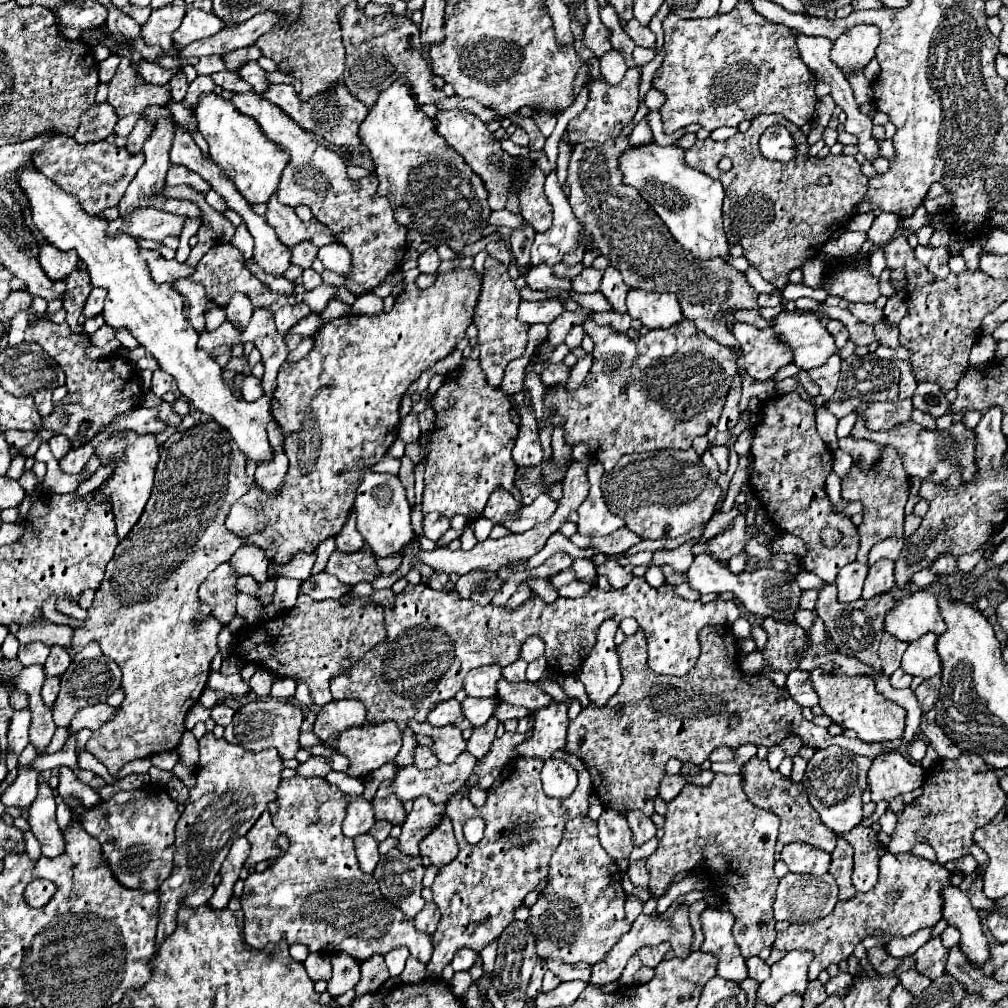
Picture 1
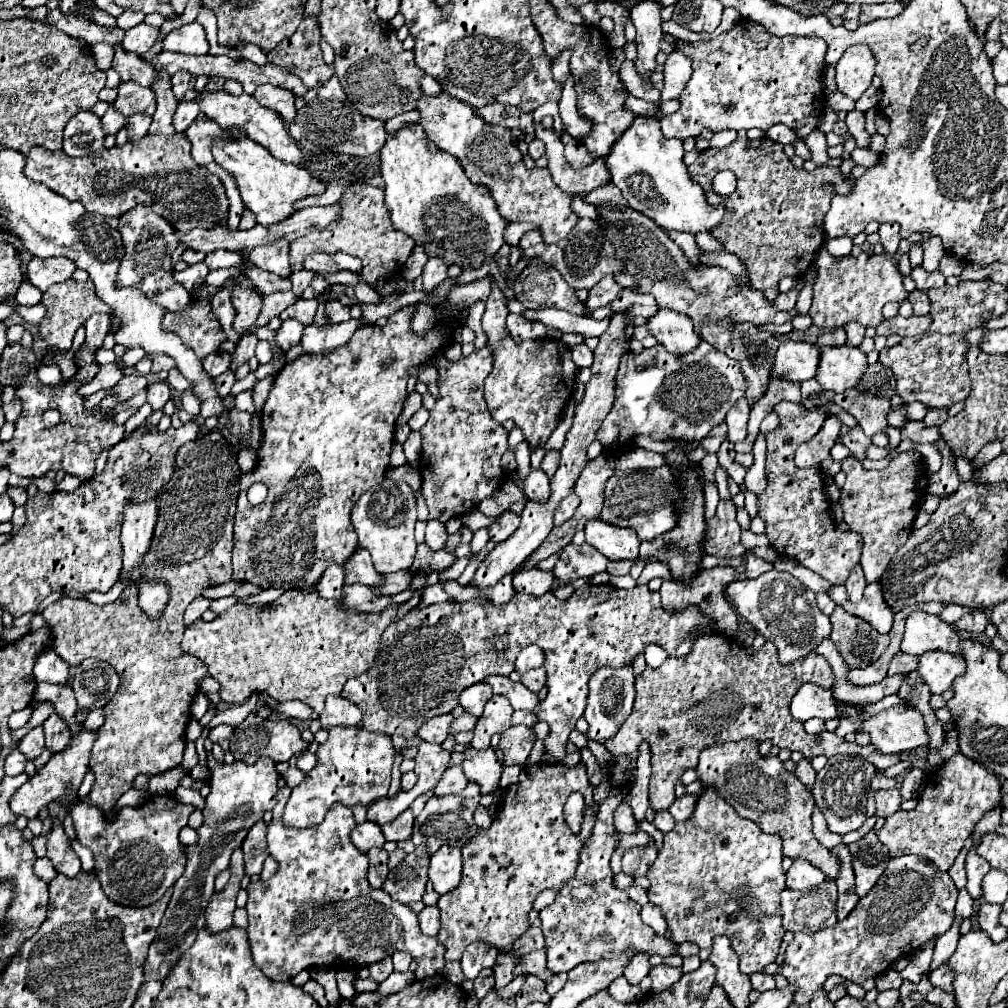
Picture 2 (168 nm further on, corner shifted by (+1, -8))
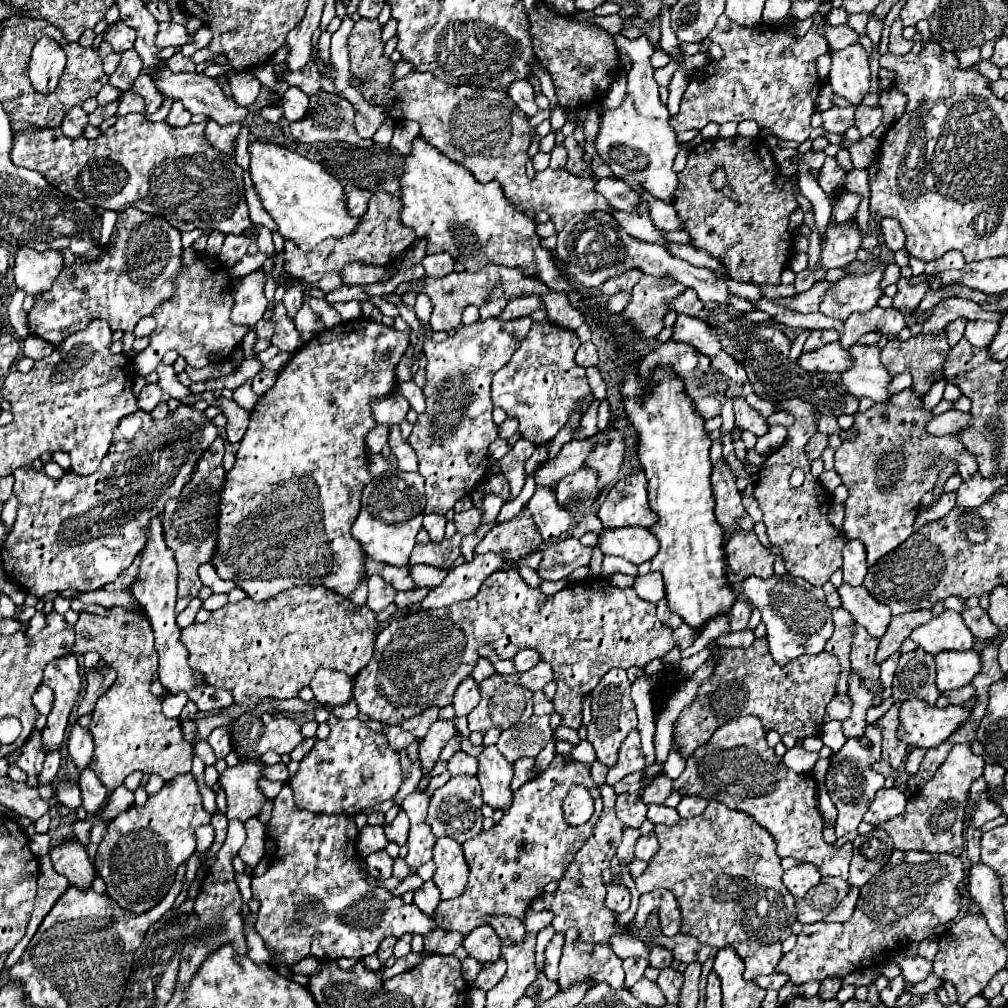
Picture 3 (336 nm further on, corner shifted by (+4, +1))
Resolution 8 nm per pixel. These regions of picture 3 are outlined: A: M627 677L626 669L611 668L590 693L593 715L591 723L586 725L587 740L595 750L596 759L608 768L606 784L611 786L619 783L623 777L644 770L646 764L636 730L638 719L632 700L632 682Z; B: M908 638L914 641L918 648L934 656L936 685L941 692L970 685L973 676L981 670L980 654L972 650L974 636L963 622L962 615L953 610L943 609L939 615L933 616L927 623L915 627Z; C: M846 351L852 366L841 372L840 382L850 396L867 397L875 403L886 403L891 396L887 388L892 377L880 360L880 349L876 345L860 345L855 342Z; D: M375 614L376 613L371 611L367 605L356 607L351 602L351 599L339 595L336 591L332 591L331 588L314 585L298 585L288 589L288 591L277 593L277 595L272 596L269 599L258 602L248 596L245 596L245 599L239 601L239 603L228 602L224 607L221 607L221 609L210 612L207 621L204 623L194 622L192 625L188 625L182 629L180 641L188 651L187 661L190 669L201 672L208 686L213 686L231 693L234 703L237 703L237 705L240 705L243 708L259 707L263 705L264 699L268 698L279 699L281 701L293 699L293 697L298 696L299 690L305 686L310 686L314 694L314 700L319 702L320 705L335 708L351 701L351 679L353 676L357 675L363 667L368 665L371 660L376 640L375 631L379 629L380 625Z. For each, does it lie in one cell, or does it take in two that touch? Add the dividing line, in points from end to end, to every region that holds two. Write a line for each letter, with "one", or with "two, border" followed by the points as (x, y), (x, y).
A: two, border (635, 730), (633, 729), (621, 741), (617, 749), (617, 757), (608, 768)
B: two, border (971, 649), (942, 650), (934, 656)
C: one
D: two, border (351, 678), (343, 672), (321, 667), (310, 679), (310, 685)

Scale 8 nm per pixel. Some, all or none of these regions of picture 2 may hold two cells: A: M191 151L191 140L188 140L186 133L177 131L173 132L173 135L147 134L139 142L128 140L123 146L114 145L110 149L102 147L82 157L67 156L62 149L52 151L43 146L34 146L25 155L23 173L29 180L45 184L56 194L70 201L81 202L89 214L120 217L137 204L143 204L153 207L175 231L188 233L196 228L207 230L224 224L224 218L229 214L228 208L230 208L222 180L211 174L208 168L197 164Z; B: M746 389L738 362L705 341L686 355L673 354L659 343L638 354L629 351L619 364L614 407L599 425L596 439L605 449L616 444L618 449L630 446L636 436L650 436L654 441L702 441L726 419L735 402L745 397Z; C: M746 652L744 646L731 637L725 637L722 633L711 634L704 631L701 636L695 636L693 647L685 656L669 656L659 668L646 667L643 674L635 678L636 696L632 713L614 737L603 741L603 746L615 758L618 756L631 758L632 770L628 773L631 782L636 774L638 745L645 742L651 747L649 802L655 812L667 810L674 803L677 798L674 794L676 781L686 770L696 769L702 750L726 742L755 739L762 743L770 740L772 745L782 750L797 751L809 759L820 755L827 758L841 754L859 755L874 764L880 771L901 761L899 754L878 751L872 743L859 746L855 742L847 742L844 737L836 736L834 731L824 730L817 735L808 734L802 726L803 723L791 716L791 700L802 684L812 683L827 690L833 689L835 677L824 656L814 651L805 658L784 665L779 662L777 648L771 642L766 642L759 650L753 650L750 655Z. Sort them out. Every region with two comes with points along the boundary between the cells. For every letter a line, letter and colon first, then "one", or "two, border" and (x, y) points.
A: one
B: one
C: one

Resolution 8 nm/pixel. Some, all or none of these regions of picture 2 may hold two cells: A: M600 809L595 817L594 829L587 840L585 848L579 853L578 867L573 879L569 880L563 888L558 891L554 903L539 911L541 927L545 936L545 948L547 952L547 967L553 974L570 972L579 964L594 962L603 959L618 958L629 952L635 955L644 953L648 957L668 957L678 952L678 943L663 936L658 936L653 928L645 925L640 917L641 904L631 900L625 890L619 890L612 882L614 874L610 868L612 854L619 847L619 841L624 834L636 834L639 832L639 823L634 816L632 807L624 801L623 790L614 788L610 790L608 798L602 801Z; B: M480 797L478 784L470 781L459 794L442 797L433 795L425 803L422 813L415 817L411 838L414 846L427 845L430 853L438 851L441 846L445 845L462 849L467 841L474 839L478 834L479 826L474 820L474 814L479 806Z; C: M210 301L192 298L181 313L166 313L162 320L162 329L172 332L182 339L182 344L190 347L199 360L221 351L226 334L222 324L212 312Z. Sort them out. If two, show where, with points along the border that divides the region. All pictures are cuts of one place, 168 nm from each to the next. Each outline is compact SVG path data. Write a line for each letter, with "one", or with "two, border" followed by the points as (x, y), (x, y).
A: two, border (623, 801), (613, 812), (614, 827), (620, 836)
B: one
C: one

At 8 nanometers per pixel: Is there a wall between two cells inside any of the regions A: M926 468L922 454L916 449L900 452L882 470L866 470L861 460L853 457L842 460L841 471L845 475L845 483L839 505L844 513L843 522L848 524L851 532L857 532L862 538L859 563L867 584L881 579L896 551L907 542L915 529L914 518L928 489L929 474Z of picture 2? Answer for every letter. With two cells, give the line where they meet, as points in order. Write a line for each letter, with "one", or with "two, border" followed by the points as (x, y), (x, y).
A: one

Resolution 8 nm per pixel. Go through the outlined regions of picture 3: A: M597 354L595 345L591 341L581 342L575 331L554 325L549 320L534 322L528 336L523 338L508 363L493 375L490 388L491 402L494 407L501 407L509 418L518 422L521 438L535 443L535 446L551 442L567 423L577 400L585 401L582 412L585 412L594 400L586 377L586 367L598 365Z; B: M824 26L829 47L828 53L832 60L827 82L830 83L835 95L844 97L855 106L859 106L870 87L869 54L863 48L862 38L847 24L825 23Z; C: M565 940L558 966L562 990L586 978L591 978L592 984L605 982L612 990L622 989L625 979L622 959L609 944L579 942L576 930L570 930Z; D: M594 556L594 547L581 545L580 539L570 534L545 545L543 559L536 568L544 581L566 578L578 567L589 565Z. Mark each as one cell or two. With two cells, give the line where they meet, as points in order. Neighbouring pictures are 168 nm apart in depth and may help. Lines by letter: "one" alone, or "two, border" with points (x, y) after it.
A: two, border (581, 342), (576, 348), (574, 359), (585, 368)
B: two, border (860, 42), (855, 41), (848, 43), (839, 50), (828, 51)
C: one
D: one

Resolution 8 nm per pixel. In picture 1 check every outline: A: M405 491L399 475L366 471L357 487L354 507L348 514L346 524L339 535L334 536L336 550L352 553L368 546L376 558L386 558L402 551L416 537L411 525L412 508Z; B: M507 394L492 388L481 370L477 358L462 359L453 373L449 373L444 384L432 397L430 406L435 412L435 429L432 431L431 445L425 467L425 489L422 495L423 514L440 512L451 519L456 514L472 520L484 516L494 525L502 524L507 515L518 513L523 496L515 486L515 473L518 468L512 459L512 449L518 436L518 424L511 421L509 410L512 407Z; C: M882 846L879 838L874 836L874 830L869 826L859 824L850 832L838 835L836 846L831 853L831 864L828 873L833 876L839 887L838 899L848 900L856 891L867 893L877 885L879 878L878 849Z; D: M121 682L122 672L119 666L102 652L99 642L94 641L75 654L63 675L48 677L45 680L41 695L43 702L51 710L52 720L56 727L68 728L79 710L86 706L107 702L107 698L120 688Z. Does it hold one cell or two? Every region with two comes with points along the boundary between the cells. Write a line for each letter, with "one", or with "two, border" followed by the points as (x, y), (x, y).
A: two, border (354, 508), (355, 527), (366, 545)
B: two, border (521, 502), (506, 489), (498, 486), (488, 496), (481, 512), (482, 515)
C: two, border (842, 835), (853, 851), (850, 880), (856, 890)
D: two, border (60, 677), (58, 691), (51, 708)

